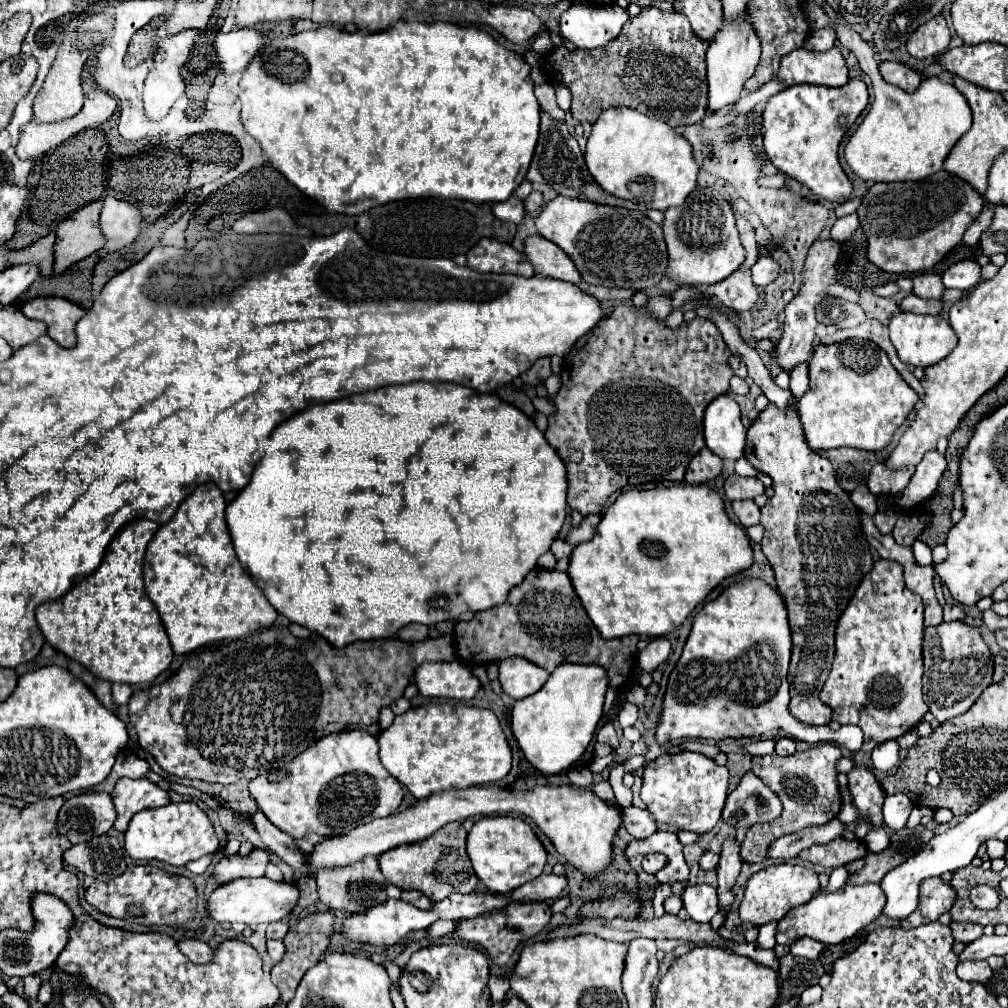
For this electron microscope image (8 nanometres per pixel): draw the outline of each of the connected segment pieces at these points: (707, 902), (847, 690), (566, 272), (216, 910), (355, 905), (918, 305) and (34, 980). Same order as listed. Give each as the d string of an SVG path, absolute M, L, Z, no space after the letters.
M694 884L688 886L686 892L682 894L684 908L688 916L694 922L710 922L714 914L718 912L718 898L716 898L716 888L708 884Z
M878 560L836 624L834 664L820 698L832 708L834 720L856 724L864 730L864 746L852 754L854 768L848 772L848 790L860 814L854 834L860 840L870 830L882 828L884 792L872 772L872 750L886 740L896 740L914 730L928 712L922 698L922 614L922 600L906 588L902 566Z
M530 236L526 240L526 256L540 276L572 284L582 282L580 272L576 272L576 266L572 264L572 260L568 260L568 254L550 240L544 240L542 236Z
M262 876L218 886L208 900L208 910L216 922L242 922L246 926L258 926L286 918L296 908L298 900L300 888L296 882L276 882Z
M366 856L362 862L350 864L344 870L338 872L316 872L316 884L318 884L318 898L328 910L338 910L338 912L364 912L364 908L376 906L388 898L398 898L402 894L400 888L390 884L380 868L378 860L374 856Z
M914 294L906 296L900 306L898 306L900 312L914 312L914 314L940 314L942 310L942 302L938 300L924 300L924 298L918 298Z
M26 976L24 978L24 995L30 1000L36 998L41 986L42 980L40 980L40 976Z

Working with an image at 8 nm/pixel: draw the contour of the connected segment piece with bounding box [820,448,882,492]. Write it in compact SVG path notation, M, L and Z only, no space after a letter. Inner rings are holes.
M836 448L820 454L832 462L836 482L848 492L856 490L860 484L866 484L872 466L882 460L880 452L864 452L856 448Z

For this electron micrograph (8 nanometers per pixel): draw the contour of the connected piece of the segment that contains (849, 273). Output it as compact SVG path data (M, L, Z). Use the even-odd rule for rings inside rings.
M856 230L844 242L840 258L836 262L836 282L856 290L872 290L896 280L898 276L876 268L868 260L868 238L862 230Z

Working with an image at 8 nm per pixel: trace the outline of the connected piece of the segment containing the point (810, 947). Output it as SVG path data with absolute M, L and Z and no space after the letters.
M800 938L796 940L796 944L790 946L790 952L794 956L804 956L804 958L818 958L818 954L822 952L824 944L812 940L812 938Z

